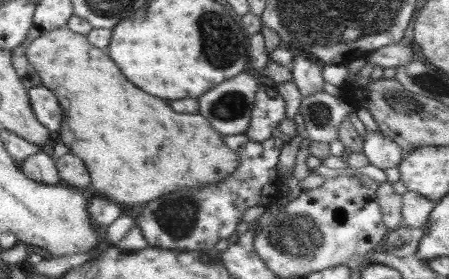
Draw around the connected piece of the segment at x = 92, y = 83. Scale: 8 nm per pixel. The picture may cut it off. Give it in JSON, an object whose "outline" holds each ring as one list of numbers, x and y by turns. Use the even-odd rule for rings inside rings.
{"outline":[[67,26,53,29,34,38,25,58,63,110,59,140,69,148,69,153,81,158,94,188,110,200,120,205,149,202,179,186,185,188,201,182,217,182,231,175,239,165,239,156,223,142,223,135,209,128,201,114,173,112,165,100,131,84,113,64,107,51,91,45,85,35,76,34]]}

